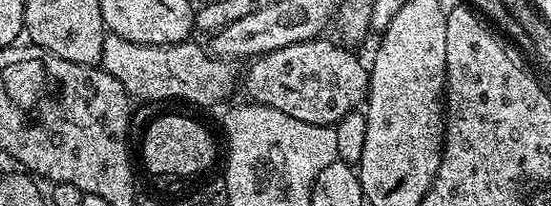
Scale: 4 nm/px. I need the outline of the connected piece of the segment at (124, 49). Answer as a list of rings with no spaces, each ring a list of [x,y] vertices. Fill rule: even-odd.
[[[109,34],[106,35],[103,42],[100,67],[104,68],[107,74],[115,77],[125,87],[130,97],[137,99],[138,96],[137,100],[141,102],[160,102],[159,100],[181,102],[177,100],[186,100],[189,104],[217,104],[232,94],[236,84],[238,87],[238,65],[228,60],[218,60],[208,47],[201,45],[200,48],[199,45],[193,43],[192,39],[188,39],[181,44],[140,44]]]

